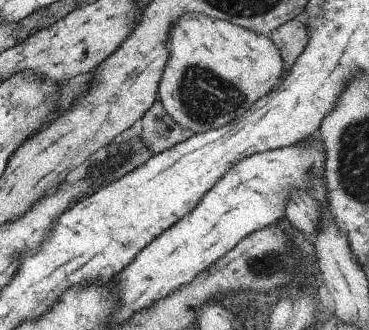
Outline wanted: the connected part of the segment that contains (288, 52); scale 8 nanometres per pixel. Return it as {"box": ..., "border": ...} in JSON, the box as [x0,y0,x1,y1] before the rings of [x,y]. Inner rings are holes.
{"box":[269,17,308,68],"border":[[[300,17],[291,19],[275,29],[269,36],[281,57],[281,63],[287,68],[303,53],[307,45],[308,32]]]}

